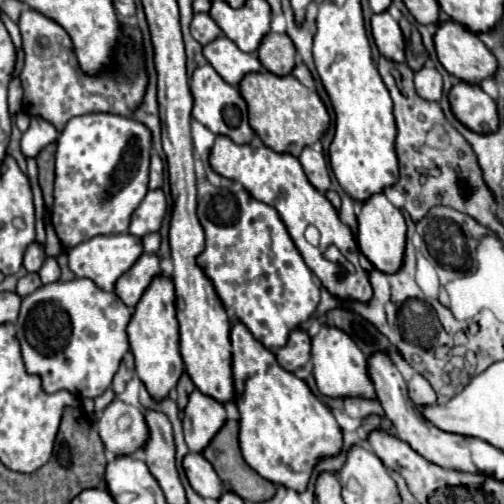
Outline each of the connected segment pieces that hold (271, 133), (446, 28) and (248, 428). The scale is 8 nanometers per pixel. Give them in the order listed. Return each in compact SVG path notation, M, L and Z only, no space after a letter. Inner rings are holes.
M268 70L252 72L240 82L240 92L248 104L250 126L258 138L274 152L298 156L306 146L318 142L330 126L330 114L320 96L310 92L294 76L276 76Z
M440 22L438 32L434 36L434 44L436 44L440 64L448 70L448 74L456 76L458 80L476 86L486 78L494 78L496 68L498 68L494 54L484 46L484 42L478 38L478 34L470 32L466 26L458 24L458 22Z
M240 322L234 324L230 338L232 338L232 370L234 370L234 386L236 386L236 406L238 406L238 410L240 410L240 450L242 450L242 456L244 456L244 460L250 464L250 468L256 470L262 478L266 478L266 480L270 480L270 482L274 482L274 484L292 488L292 490L296 490L296 492L304 492L304 490L308 488L308 480L310 480L310 476L312 476L314 466L316 466L320 460L324 460L324 458L332 458L332 456L338 456L338 454L340 454L340 450L342 450L342 430L340 430L336 418L332 416L330 408L326 408L326 406L310 392L308 384L306 384L304 380L296 378L292 372L284 370L284 368L276 362L276 356L274 356L268 348L264 348L264 346L250 334L250 330L248 330L244 324L240 324Z

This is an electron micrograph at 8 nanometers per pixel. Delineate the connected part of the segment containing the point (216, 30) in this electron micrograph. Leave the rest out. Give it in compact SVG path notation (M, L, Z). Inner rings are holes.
M200 12L200 14L194 16L190 30L192 30L192 36L194 36L202 46L206 46L208 42L216 40L216 38L222 34L220 26L218 26L218 24L210 18L210 14L206 14L206 12Z

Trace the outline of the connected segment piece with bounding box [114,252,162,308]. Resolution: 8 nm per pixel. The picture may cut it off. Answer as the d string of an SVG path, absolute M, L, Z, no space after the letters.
M142 254L136 264L118 278L116 282L116 296L126 304L126 306L136 306L138 300L142 298L144 290L150 286L150 282L160 276L160 256L158 254Z

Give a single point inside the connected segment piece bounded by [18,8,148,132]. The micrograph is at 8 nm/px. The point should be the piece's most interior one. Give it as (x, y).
(55, 90)

